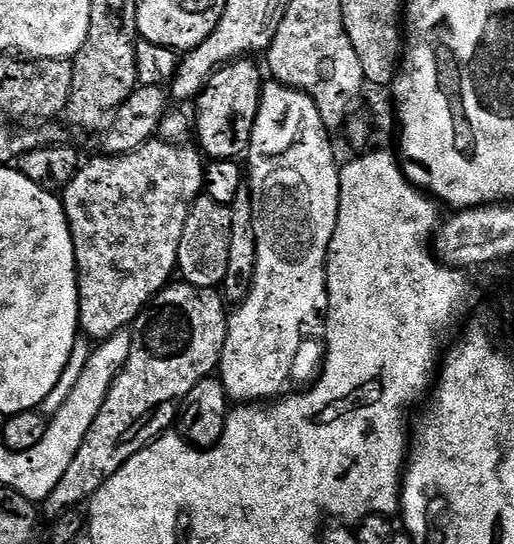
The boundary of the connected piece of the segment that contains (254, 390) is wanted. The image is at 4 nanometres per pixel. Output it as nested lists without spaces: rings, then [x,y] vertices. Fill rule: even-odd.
[[[267,81],[263,85],[263,93],[259,97],[259,112],[251,130],[251,143],[245,152],[245,175],[251,182],[249,188],[253,195],[253,230],[256,234],[256,271],[251,289],[246,298],[239,303],[240,307],[230,312],[227,321],[227,336],[225,349],[217,368],[218,378],[221,380],[225,391],[232,400],[242,401],[251,405],[256,401],[271,401],[284,394],[283,386],[291,379],[291,370],[295,367],[295,358],[299,355],[299,346],[303,343],[303,322],[315,315],[315,310],[324,306],[327,298],[327,254],[331,251],[331,242],[337,217],[339,216],[339,169],[340,164],[335,163],[335,155],[331,152],[331,139],[329,128],[323,122],[317,105],[304,91],[297,91],[294,87],[286,86],[278,81]]]

